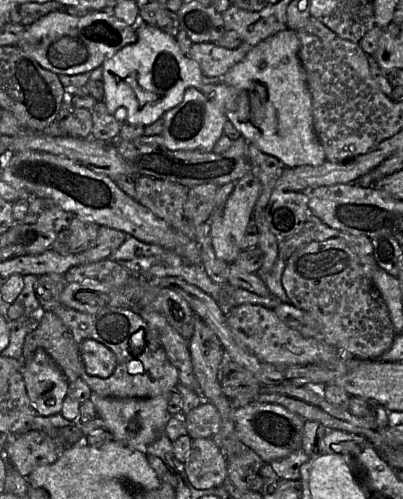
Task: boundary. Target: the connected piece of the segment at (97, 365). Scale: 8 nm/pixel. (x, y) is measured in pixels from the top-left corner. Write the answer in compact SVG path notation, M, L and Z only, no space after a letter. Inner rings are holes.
M87 339L80 345L80 360L88 374L100 378L108 378L116 368L114 353L93 339Z

